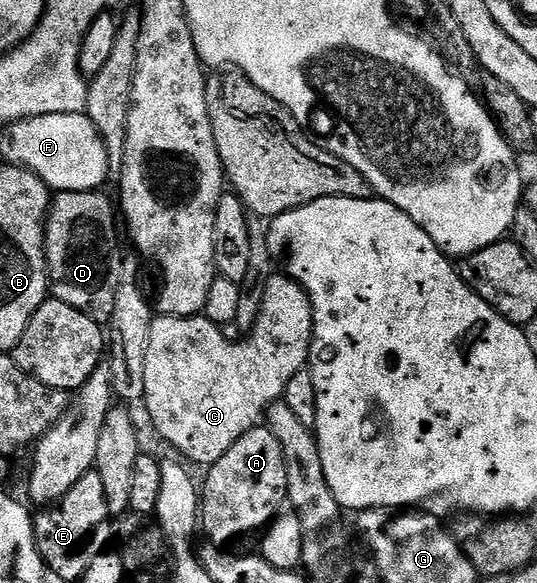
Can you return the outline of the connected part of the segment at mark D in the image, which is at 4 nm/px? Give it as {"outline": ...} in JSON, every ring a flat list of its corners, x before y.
{"outline":[[104,192,57,193,52,198,45,226,45,260,51,282,51,293,56,300,67,303,86,313,93,321,105,323,110,320,115,307,115,274,118,262,114,256,115,241,109,238,113,233,115,205,104,197]]}

